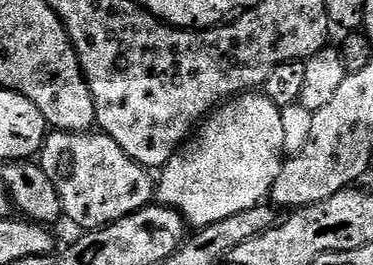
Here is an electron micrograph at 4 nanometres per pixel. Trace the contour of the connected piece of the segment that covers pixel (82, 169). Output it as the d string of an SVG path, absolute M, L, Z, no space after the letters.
M63 130L50 132L39 152L37 164L53 179L53 187L57 187L57 195L61 195L63 217L73 224L80 225L80 230L90 231L102 229L115 221L125 219L145 206L152 204L157 197L157 181L147 166L139 165L111 137L103 133L71 133Z

